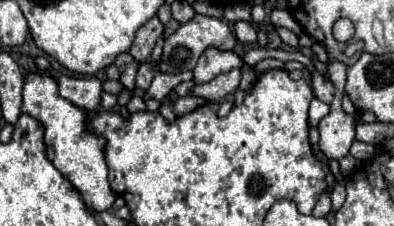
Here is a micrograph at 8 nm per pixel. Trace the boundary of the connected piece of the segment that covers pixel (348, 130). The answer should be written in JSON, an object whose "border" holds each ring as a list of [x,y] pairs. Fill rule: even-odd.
{"border":[[[337,87],[329,115],[319,121],[319,149],[327,159],[343,159],[355,141],[355,121],[341,107],[343,87]]]}

